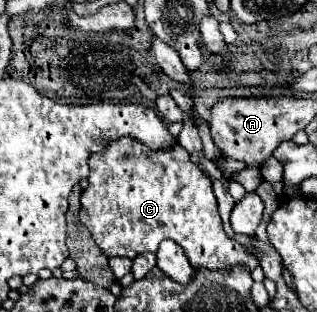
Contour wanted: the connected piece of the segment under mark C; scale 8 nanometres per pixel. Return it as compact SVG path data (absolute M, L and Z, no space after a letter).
M123 136L111 142L103 152L91 154L89 168L91 168L91 174L87 178L89 186L81 194L79 218L107 258L125 256L133 260L143 252L157 252L163 240L173 240L183 248L185 256L189 258L195 270L207 268L231 272L235 266L243 266L249 272L253 272L259 266L259 260L253 254L245 252L245 248L239 242L231 240L225 234L211 180L189 160L189 154L181 146L151 152L139 140Z

